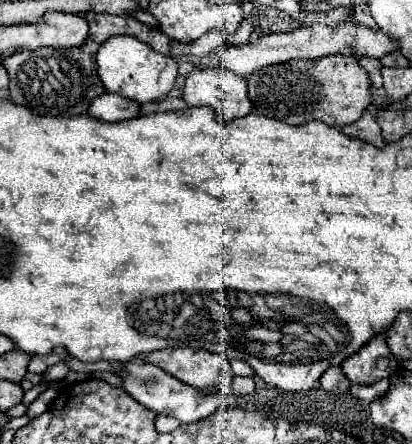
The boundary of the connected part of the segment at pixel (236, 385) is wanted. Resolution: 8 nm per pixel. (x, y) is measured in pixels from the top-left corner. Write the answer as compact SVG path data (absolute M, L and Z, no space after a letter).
M234 376L232 390L234 390L234 394L240 394L240 396L250 394L254 390L254 380L252 378L242 378L242 376Z

